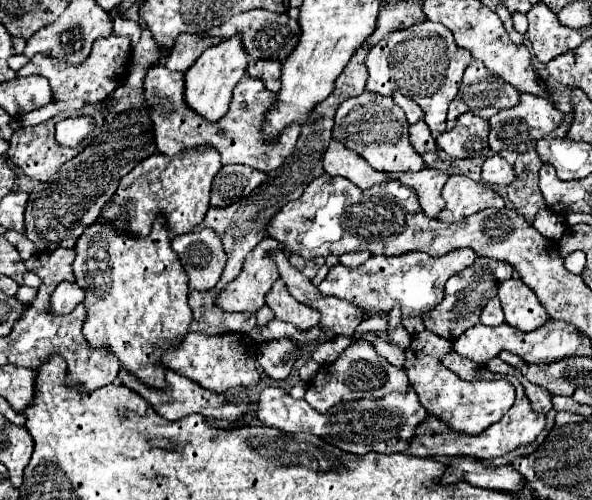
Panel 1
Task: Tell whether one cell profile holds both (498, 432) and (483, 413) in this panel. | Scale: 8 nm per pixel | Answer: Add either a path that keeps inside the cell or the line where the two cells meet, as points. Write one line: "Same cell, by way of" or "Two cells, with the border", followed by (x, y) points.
Two cells, with the border (464, 433), (480, 435), (487, 427), (500, 421), (501, 417), (504, 417), (505, 413), (513, 406)

